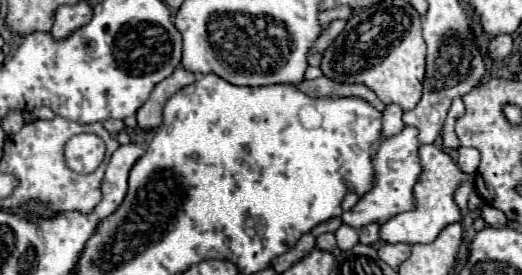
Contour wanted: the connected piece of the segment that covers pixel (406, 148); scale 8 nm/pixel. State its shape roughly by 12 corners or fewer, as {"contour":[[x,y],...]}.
{"contour":[[417,128],[379,144],[373,190],[345,224],[359,230],[415,210]]}

